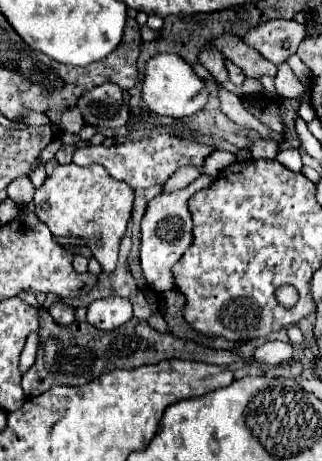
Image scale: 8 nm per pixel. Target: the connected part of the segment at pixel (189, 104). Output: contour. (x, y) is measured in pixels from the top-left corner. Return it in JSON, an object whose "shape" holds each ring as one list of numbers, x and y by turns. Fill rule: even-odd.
{"shape":[[158,54,148,60,146,72,144,72,144,84,142,84,142,100,146,102,146,108,152,110,158,116,170,116,170,118,188,118,200,112,208,102,208,88,206,82,196,76,190,64,186,64,176,54]]}

